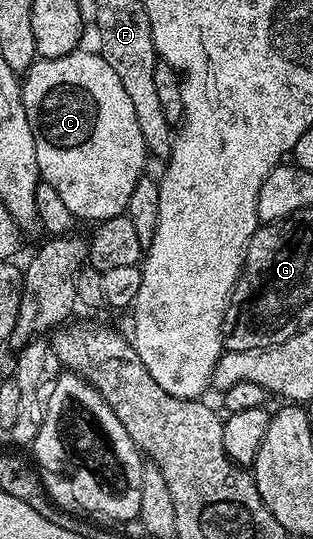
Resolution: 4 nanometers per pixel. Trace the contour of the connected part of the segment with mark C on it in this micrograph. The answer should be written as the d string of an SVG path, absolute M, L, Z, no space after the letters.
M77 51L58 59L37 59L23 74L22 99L26 119L30 119L30 131L34 131L34 151L38 155L42 180L58 191L73 218L99 223L125 216L130 195L134 195L138 179L145 176L144 164L150 161L150 154L138 127L138 115L134 115L130 104L130 95L126 95L118 74L99 52L84 52Z

